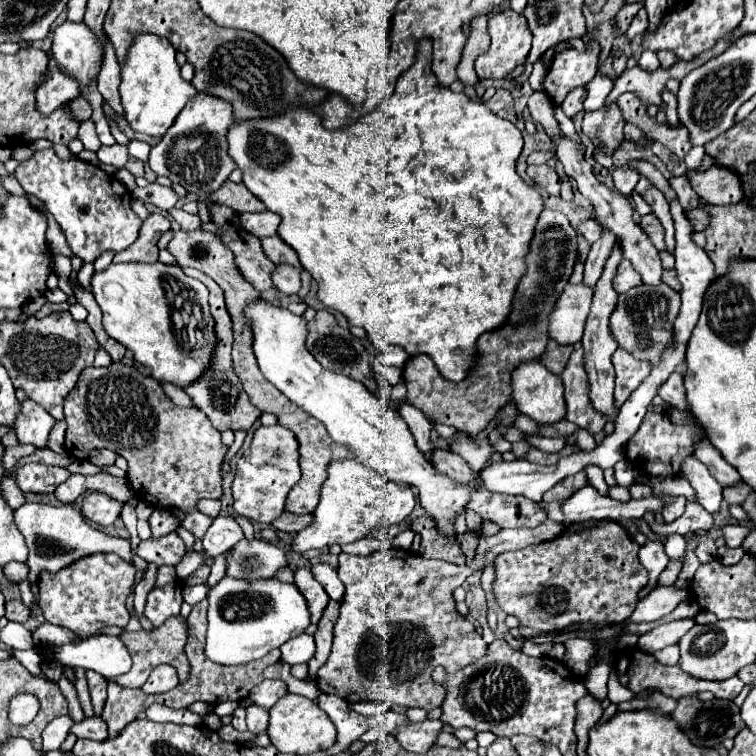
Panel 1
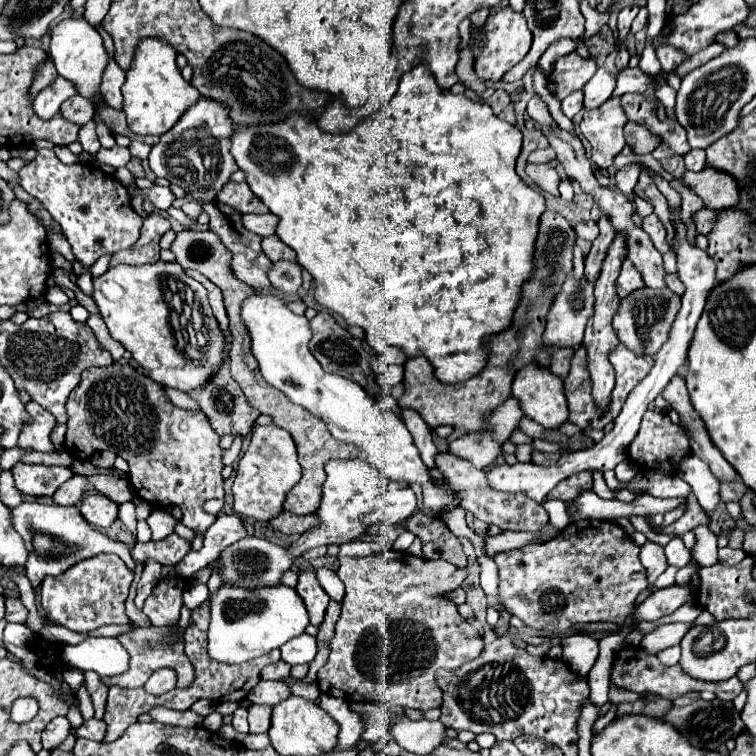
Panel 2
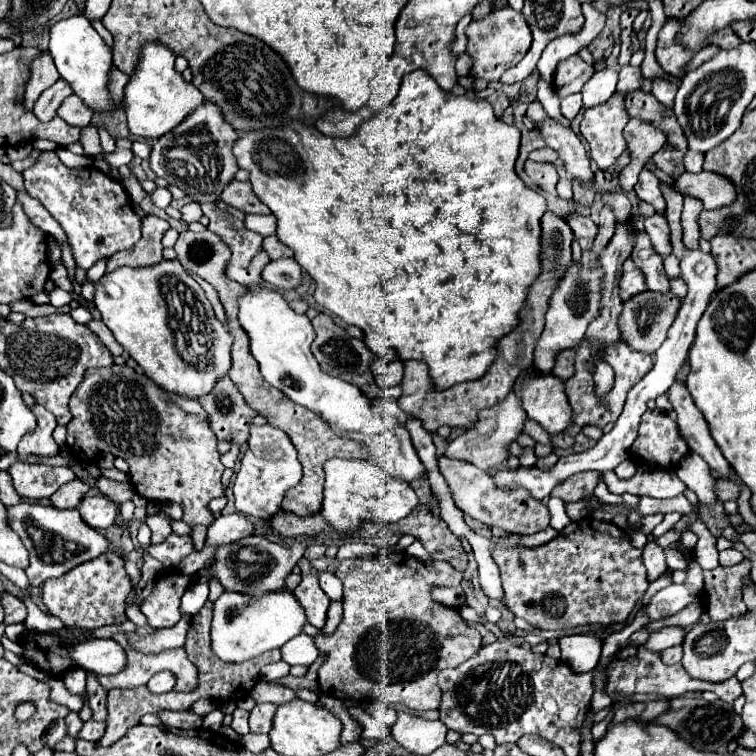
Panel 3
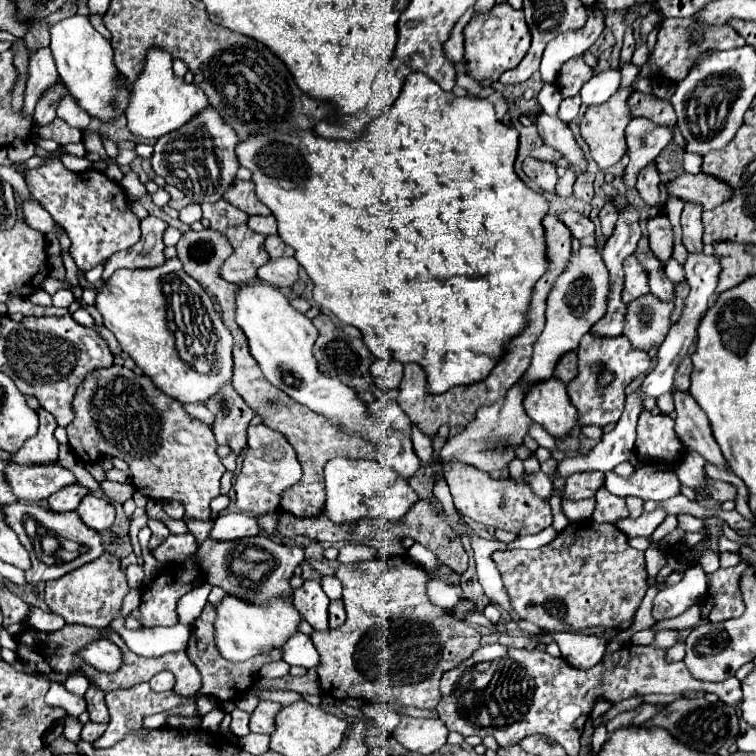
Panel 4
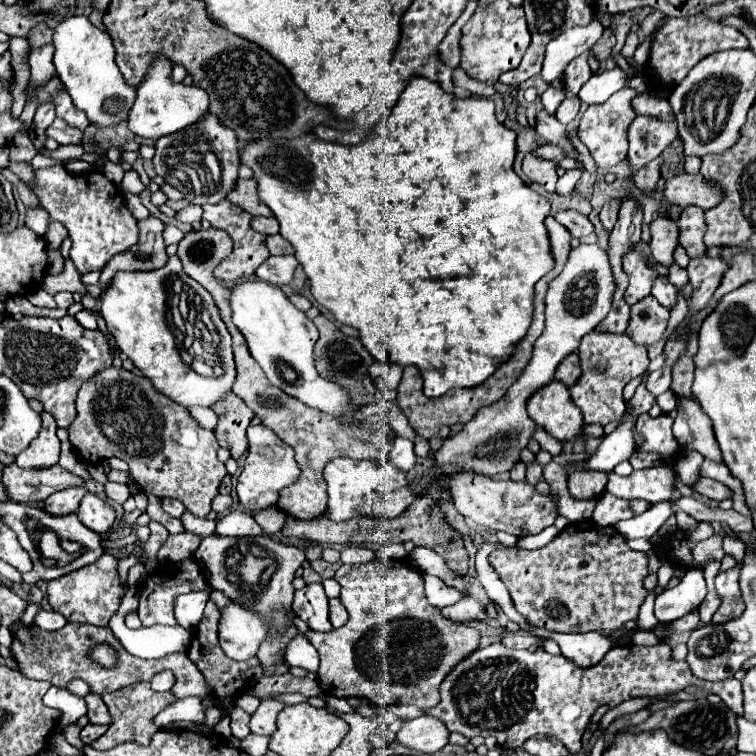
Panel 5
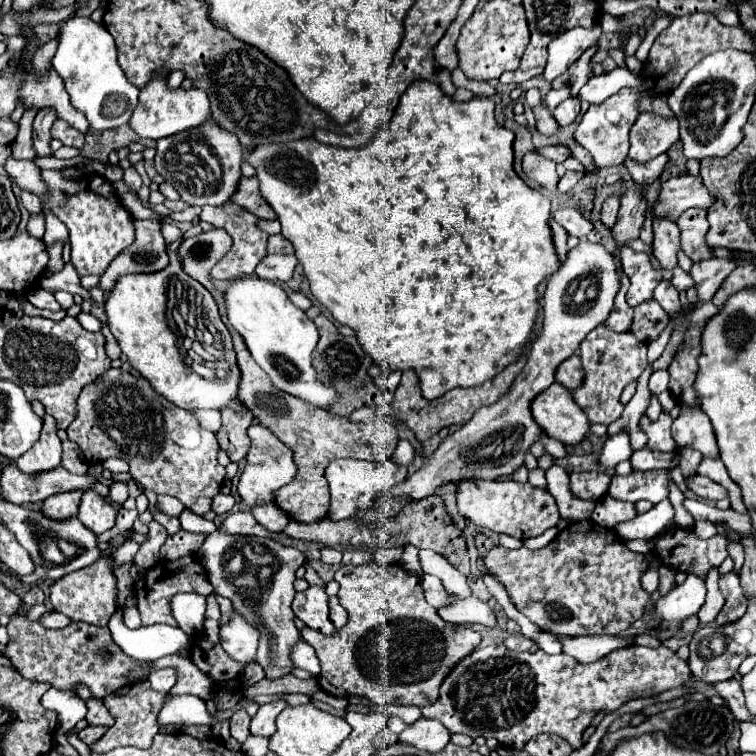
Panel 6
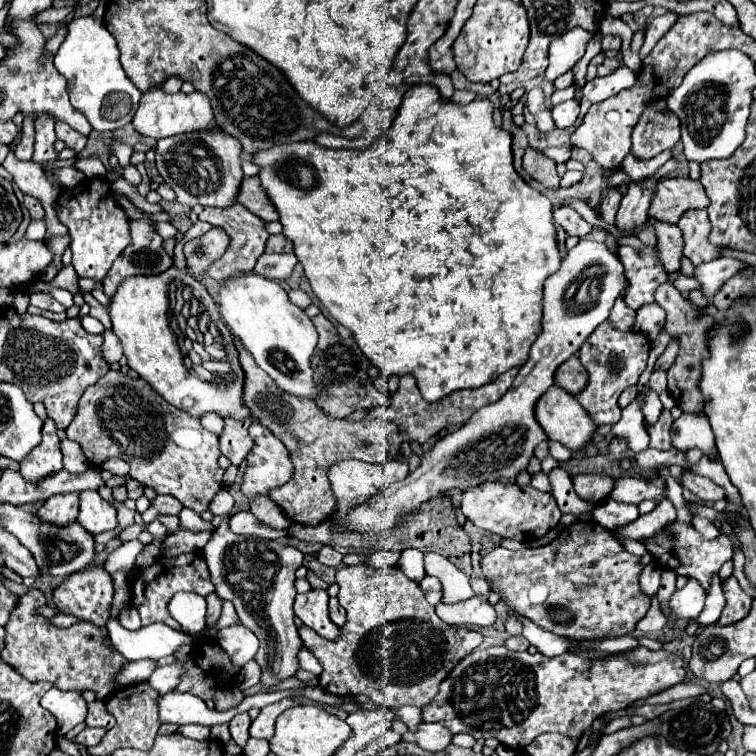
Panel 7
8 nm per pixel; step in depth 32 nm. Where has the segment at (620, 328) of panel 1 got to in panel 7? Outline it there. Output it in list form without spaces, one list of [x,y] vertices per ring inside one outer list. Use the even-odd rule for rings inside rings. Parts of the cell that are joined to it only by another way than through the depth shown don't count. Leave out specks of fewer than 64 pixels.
[[[658,304],[644,306],[636,312],[634,332],[640,332],[640,334],[648,336],[650,340],[656,340],[656,336],[660,334],[662,328],[664,328],[664,310],[658,308]]]

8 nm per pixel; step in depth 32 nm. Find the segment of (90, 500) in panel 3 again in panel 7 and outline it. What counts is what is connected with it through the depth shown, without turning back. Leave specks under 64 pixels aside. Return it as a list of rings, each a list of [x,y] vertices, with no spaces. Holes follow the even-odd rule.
[[[80,492],[80,514],[78,514],[78,524],[90,532],[92,536],[100,532],[114,530],[118,526],[116,520],[116,510],[100,498],[98,492]]]

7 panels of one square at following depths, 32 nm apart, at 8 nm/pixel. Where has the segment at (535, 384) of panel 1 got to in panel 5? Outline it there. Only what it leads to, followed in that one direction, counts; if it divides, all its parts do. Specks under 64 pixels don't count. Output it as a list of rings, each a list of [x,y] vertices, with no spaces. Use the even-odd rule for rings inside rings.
[[[558,380],[528,400],[528,414],[540,428],[560,442],[574,442],[584,434],[584,416],[572,402],[568,388]]]

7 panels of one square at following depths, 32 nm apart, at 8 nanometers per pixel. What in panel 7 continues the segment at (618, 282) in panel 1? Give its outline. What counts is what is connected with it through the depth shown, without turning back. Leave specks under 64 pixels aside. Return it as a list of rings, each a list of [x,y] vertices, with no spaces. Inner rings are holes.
[[[620,246],[618,256],[620,256],[620,260],[622,260],[624,268],[626,268],[626,276],[628,276],[628,282],[630,282],[628,290],[624,292],[626,306],[632,308],[632,310],[638,310],[638,308],[646,306],[646,304],[652,304],[656,288],[660,284],[668,282],[668,274],[666,274],[664,264],[662,264],[662,260],[658,256],[658,248],[656,246],[642,246],[640,250],[636,250],[632,246]]]

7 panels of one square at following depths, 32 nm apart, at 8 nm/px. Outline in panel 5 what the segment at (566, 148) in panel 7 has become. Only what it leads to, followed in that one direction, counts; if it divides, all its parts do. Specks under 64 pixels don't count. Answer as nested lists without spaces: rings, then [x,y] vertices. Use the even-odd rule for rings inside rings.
[[[550,144],[536,148],[534,154],[540,158],[546,158],[546,160],[554,160],[554,162],[560,162],[562,158],[566,158],[566,152],[560,146],[550,146]]]

